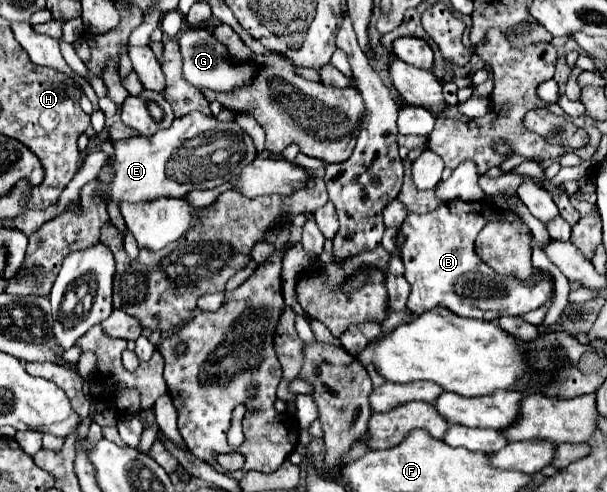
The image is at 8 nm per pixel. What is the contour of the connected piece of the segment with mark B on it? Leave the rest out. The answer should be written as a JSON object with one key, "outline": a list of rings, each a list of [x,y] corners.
{"outline":[[[453,200],[451,204],[443,204],[435,212],[421,216],[409,214],[405,218],[401,230],[407,240],[401,258],[405,264],[405,278],[411,284],[411,298],[407,306],[413,314],[419,316],[435,306],[445,306],[459,316],[497,320],[507,314],[521,316],[549,302],[553,294],[551,280],[543,280],[543,276],[533,276],[531,280],[523,282],[515,276],[497,274],[479,260],[473,250],[473,242],[477,232],[489,220],[485,212],[491,212],[491,218],[505,220],[505,216],[495,206],[483,200]]]}

